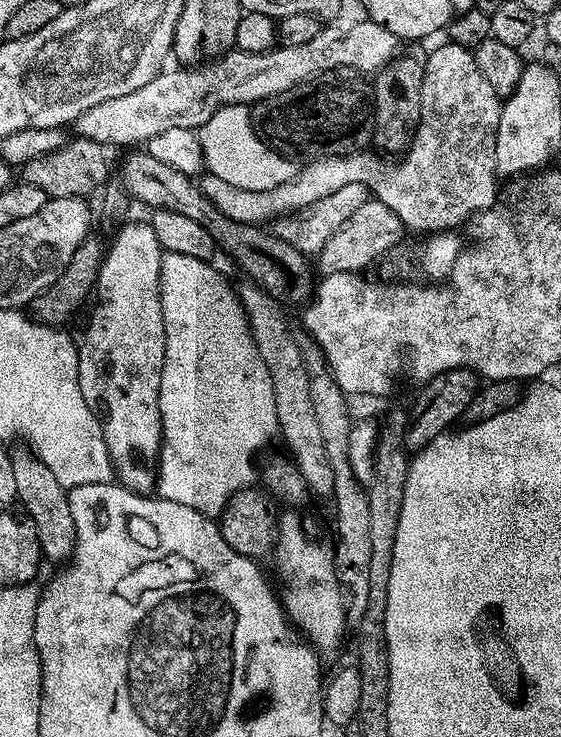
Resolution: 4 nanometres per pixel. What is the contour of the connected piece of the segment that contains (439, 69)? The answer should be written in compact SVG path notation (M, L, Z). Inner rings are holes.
M448 44L428 53L426 74L422 78L422 114L418 122L418 130L412 139L408 151L399 157L397 164L383 164L375 151L365 150L351 152L349 156L322 156L307 161L304 169L297 171L291 180L271 188L268 192L258 192L247 188L235 188L228 182L222 182L217 176L204 174L199 177L198 185L214 206L226 214L226 218L234 218L234 222L267 225L277 218L308 208L318 198L326 198L326 194L334 194L334 190L342 190L342 186L365 184L369 193L380 203L390 206L394 214L404 224L405 229L423 234L435 234L456 230L484 209L488 209L498 195L498 180L492 174L492 158L494 158L494 130L496 130L496 100L492 90L478 69L473 49L463 48L457 44Z

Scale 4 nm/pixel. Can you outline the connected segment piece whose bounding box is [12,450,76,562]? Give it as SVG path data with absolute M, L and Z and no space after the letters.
M24 451L12 456L16 500L23 512L34 522L41 557L45 561L67 561L76 551L76 531L74 530L74 518L70 518L68 492L65 485L54 478L54 474L50 474L50 470L46 470L46 466L37 460L31 451Z

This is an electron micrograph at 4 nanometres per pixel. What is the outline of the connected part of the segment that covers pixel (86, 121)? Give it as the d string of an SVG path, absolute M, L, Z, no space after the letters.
M361 18L357 24L344 28L339 32L336 28L321 27L314 35L301 39L298 46L273 46L267 52L242 52L233 50L225 52L217 60L209 60L207 64L195 66L176 66L173 72L162 70L146 86L138 86L134 94L122 94L122 98L106 98L106 102L98 102L98 106L90 106L74 121L77 137L93 140L101 146L108 144L132 144L128 146L144 146L154 134L162 134L162 130L190 128L198 130L220 108L231 104L251 106L260 100L270 98L274 94L282 94L294 86L304 84L308 80L317 79L320 72L335 73L338 66L354 66L359 74L375 74L396 59L401 51L402 42L390 30L378 26L367 18Z

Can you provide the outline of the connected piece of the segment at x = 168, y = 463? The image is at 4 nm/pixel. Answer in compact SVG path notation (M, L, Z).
M211 263L204 268L160 268L160 301L166 350L160 383L162 439L154 488L161 500L190 506L190 510L216 518L235 492L257 483L258 468L256 472L252 459L280 432L270 370L266 370L252 344L239 299L228 300L228 284Z

